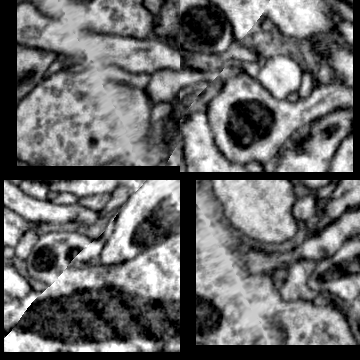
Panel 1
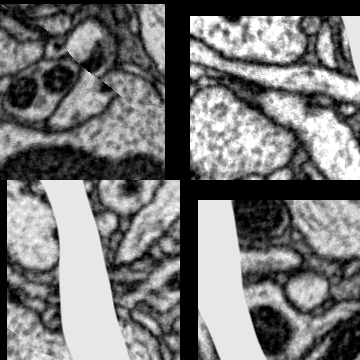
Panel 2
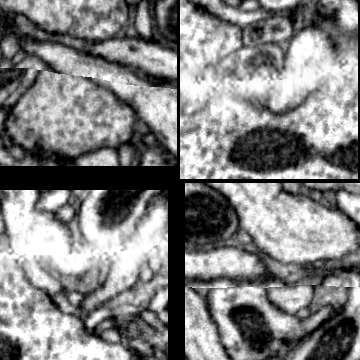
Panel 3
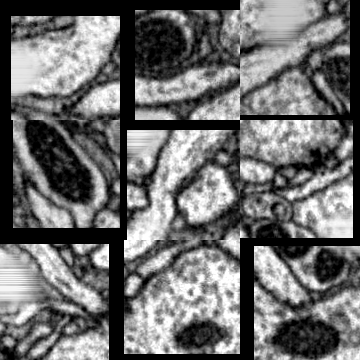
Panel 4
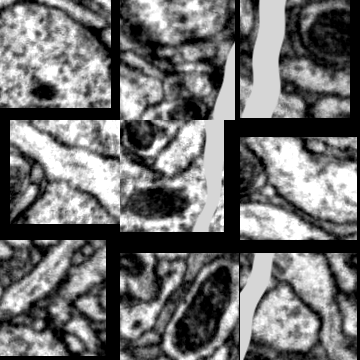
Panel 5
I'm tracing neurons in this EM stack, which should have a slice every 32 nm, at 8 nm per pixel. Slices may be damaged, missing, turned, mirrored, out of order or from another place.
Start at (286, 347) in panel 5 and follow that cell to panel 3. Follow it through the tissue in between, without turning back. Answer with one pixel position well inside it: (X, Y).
(350, 13)

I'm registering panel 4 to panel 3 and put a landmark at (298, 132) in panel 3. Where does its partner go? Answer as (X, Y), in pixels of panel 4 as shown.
(275, 320)

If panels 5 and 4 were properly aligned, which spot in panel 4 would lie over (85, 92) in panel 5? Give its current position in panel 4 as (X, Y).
(155, 337)

